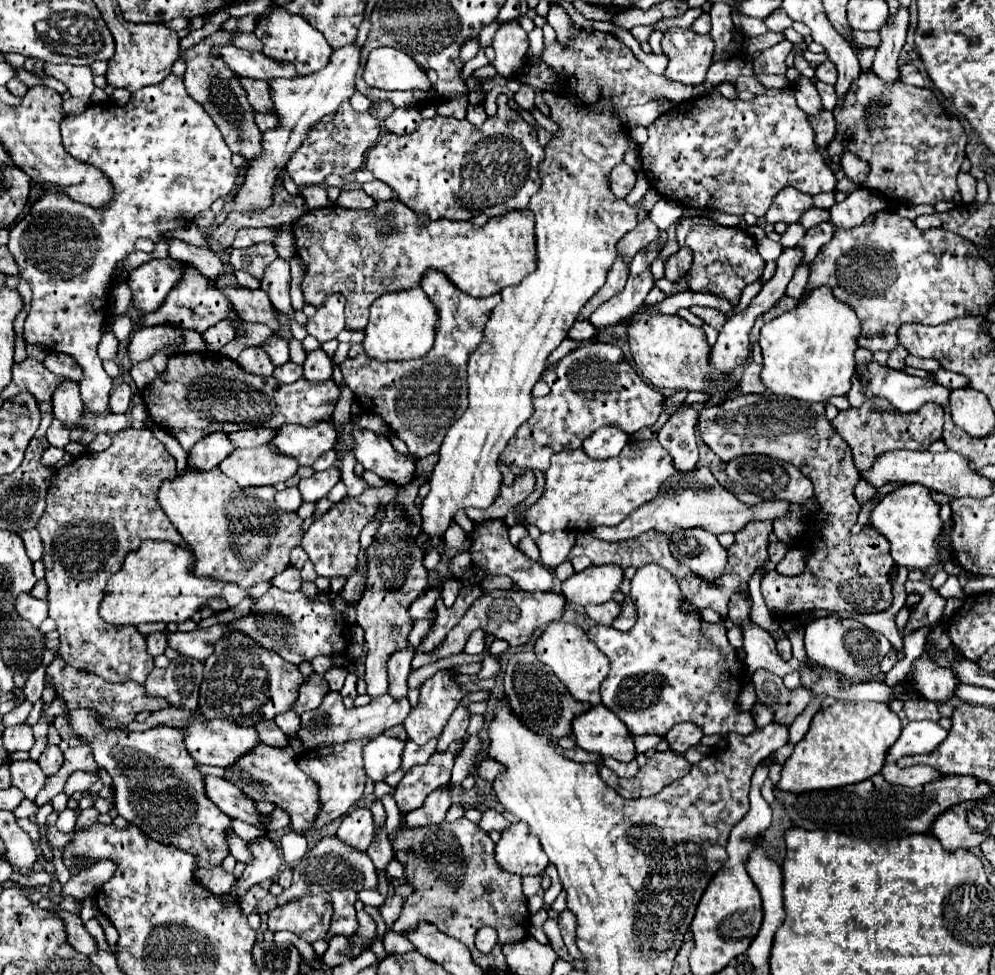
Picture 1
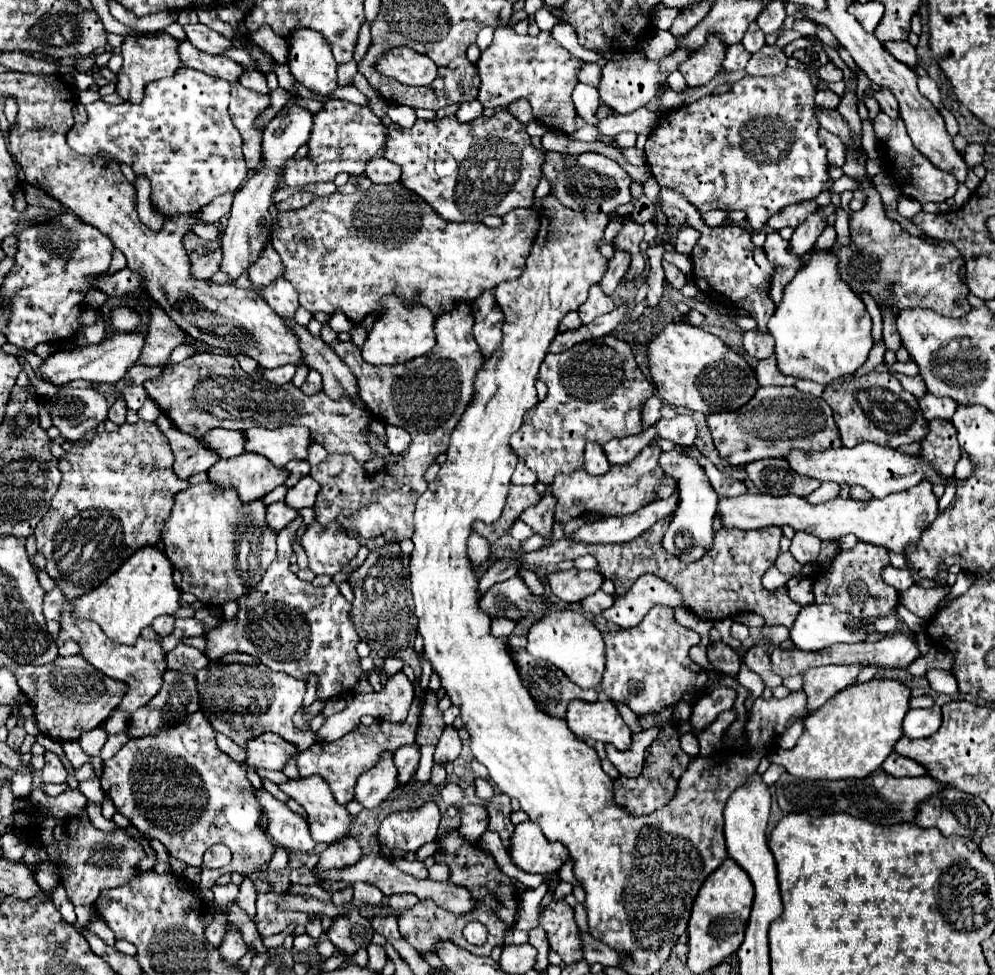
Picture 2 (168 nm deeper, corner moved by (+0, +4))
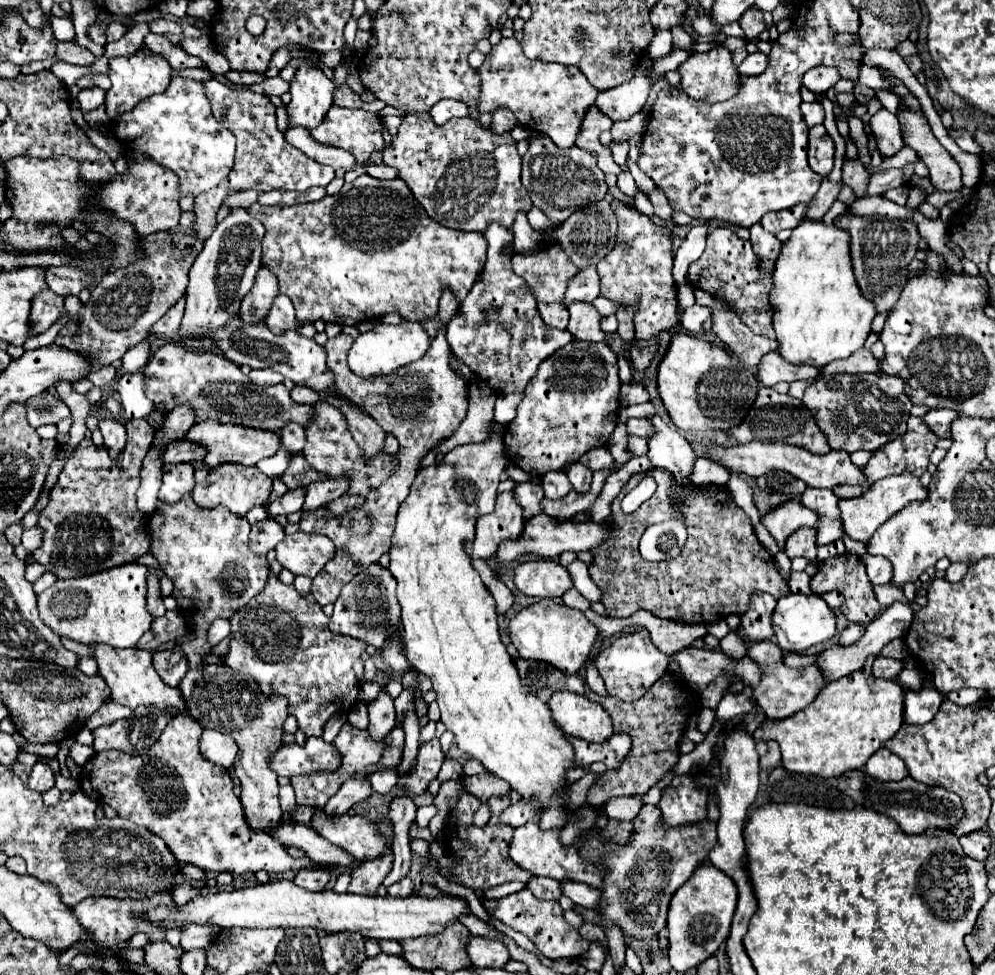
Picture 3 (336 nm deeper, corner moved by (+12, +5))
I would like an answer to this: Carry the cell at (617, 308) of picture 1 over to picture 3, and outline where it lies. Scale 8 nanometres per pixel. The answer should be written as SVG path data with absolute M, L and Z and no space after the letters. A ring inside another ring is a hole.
M490 223L484 237L490 245L486 267L480 279L472 285L468 297L460 303L456 315L450 319L446 337L454 355L464 361L472 373L488 379L492 389L504 395L518 393L526 389L538 363L555 353L558 347L571 342L572 335L566 329L544 327L538 319L536 303L532 303L532 295L528 295L524 279L514 275L510 253L504 251L504 247L512 243L512 233L498 223Z

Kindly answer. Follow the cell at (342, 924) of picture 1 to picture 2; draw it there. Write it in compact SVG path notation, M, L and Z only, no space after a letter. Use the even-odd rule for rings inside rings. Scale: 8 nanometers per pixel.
M352 912L346 918L338 918L330 930L326 932L328 940L334 944L336 952L342 956L352 956L360 948L368 948L372 944L374 928L370 920L360 916L358 912Z

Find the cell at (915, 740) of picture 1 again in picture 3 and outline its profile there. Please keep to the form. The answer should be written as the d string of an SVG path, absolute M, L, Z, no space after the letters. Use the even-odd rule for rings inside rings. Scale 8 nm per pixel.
M936 689L908 691L904 697L904 723L906 725L926 725L936 715L942 697Z

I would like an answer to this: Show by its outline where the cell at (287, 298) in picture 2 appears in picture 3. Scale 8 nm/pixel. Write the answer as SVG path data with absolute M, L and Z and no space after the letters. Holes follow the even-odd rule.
M278 295L274 299L274 303L270 307L270 313L266 317L266 325L272 329L272 333L280 333L280 331L298 327L292 301L286 295Z

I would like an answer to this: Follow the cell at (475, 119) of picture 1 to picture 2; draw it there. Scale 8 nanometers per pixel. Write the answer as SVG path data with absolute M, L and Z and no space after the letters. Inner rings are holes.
M472 100L472 102L464 102L460 104L460 108L456 110L456 118L460 122L468 122L468 120L474 120L482 114L482 104L478 100Z

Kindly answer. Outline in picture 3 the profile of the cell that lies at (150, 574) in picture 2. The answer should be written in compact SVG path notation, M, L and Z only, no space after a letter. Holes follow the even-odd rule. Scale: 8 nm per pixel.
M124 563L88 577L58 579L38 595L40 619L56 633L78 643L106 643L112 647L136 647L136 641L150 629L152 617L146 611L148 567Z

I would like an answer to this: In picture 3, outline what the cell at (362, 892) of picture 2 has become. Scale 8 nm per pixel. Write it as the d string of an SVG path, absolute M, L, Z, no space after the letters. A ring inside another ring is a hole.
M386 849L380 857L372 861L362 861L360 867L352 869L352 881L348 891L360 895L376 895L376 887L384 881L384 877L392 869L392 861L394 861L392 849Z

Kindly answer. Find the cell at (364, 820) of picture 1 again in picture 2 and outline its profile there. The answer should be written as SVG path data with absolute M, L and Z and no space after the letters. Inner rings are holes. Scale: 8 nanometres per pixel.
M354 836L342 838L334 844L330 844L322 854L316 864L316 872L328 872L332 868L348 868L360 860L360 842Z

